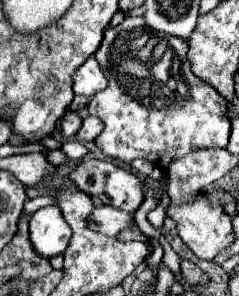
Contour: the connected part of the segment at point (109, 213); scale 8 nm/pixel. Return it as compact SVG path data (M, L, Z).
M99 206L91 214L91 228L111 238L117 238L123 230L135 228L135 214L127 214L125 210L115 210L113 206Z

